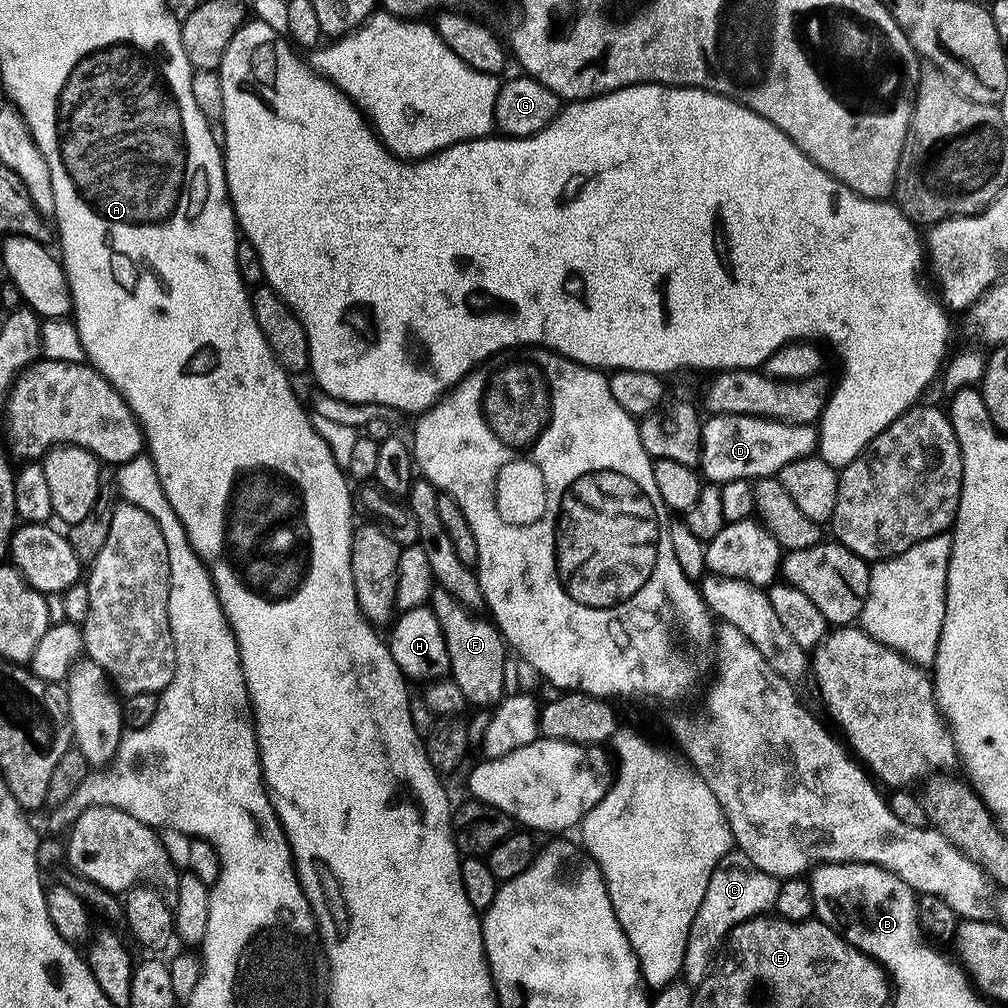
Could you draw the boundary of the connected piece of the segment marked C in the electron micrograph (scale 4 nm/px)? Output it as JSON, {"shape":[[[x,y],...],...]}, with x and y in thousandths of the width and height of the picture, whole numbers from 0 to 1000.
{"shape":[[[728,843],[720,849],[705,869],[700,890],[693,903],[693,909],[685,921],[682,931],[681,946],[679,947],[678,967],[685,979],[691,980],[698,976],[706,953],[706,946],[713,943],[722,926],[748,910],[763,908],[771,897],[775,874],[770,870],[752,863],[744,851],[733,843]]]}

